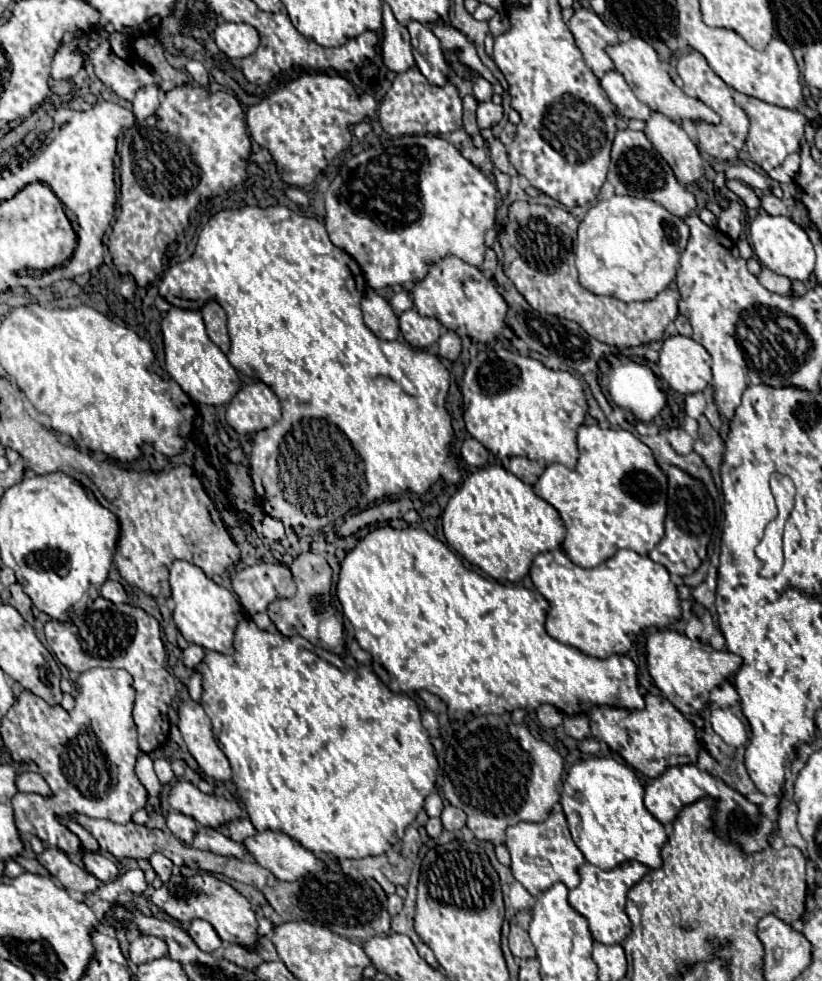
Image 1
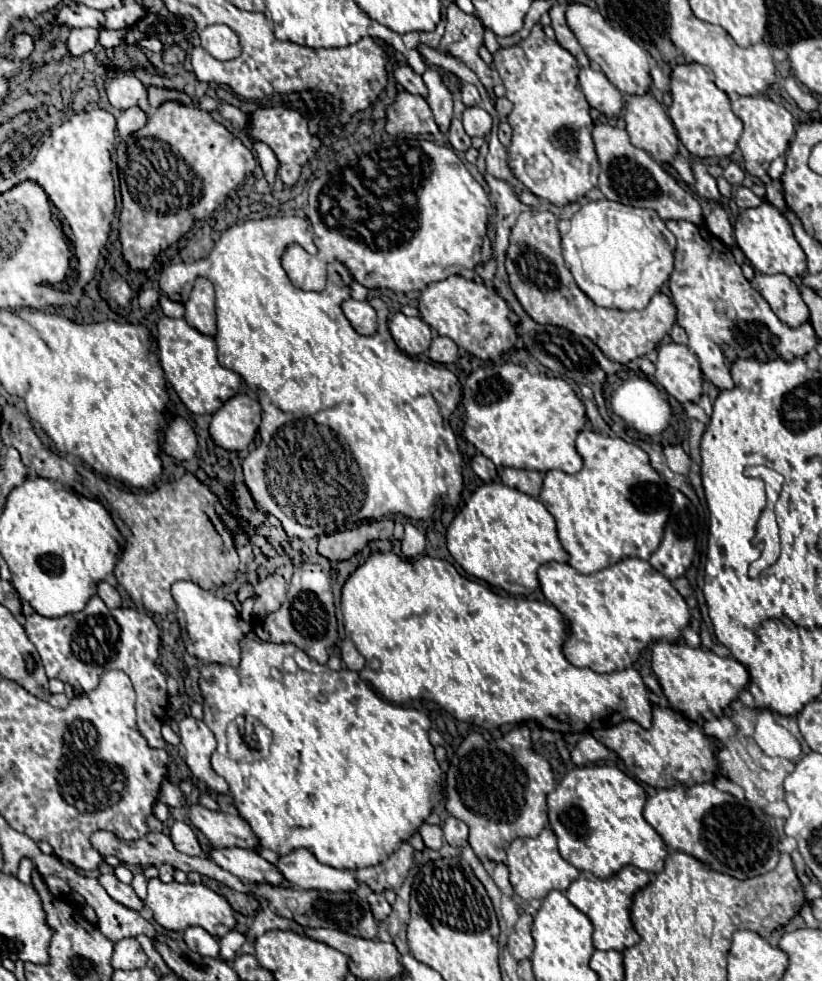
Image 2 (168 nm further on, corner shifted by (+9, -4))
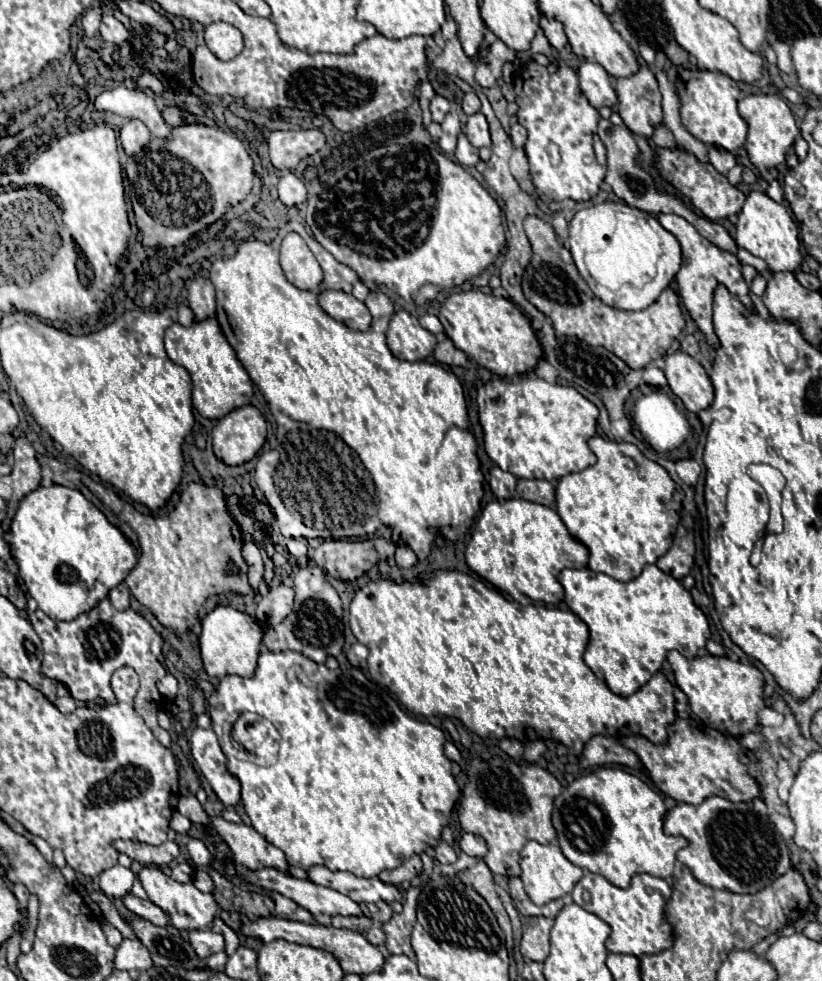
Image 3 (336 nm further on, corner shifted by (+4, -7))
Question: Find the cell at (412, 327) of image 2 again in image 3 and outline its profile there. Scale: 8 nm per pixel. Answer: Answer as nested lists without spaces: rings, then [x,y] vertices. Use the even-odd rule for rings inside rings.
[[[404,310],[392,314],[386,338],[388,338],[390,352],[396,358],[408,362],[426,360],[436,346],[434,334],[422,328],[418,318]]]

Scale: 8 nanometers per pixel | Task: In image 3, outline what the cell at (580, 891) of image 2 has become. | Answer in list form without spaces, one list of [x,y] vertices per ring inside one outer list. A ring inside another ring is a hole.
[[[586,874],[574,886],[572,900],[584,910],[602,918],[612,928],[606,940],[608,952],[642,956],[642,954],[654,954],[672,946],[672,928],[664,920],[664,904],[670,898],[670,894],[672,894],[670,884],[652,874],[636,874],[626,890],[610,884],[606,878],[598,874]],[[584,890],[590,894],[590,900],[582,898]]]

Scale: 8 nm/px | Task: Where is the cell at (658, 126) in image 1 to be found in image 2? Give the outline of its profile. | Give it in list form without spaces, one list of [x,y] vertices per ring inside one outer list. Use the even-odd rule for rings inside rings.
[[[651,91],[643,93],[643,95],[627,95],[625,97],[625,109],[623,109],[623,119],[625,119],[625,129],[631,137],[631,143],[643,151],[647,151],[655,161],[659,163],[671,163],[673,155],[677,153],[677,145],[679,139],[675,135],[675,127],[669,119],[669,115],[665,113],[663,105],[655,99],[655,95]]]

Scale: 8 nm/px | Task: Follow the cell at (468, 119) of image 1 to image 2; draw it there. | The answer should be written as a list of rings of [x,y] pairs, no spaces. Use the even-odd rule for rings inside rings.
[[[453,119],[451,121],[451,127],[449,127],[449,143],[453,145],[455,151],[467,151],[471,147],[471,137],[467,137],[465,129],[463,129],[463,123],[459,119]]]

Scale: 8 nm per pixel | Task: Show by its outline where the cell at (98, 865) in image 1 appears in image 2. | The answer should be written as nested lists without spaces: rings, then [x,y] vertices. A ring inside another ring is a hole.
[[[109,871],[109,873],[101,873],[99,875],[99,883],[105,887],[105,891],[109,893],[111,899],[119,901],[121,905],[133,909],[133,911],[141,911],[143,909],[143,901],[135,895],[131,885],[125,885],[121,881],[117,881],[117,877]]]

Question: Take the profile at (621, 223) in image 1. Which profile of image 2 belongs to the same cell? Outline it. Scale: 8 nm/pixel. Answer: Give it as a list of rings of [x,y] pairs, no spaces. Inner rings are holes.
[[[609,199],[583,205],[571,217],[571,229],[563,235],[561,247],[579,289],[599,307],[643,309],[673,271],[675,237],[659,215],[653,209],[637,209]]]

